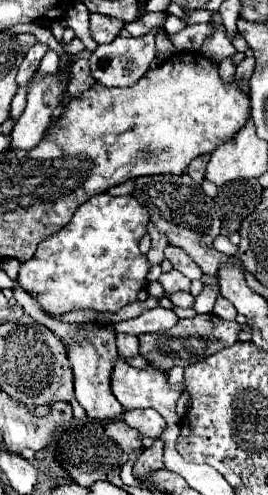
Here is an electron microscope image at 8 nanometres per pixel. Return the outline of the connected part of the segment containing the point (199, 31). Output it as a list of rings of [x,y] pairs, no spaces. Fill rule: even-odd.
[[[204,22],[204,24],[186,26],[178,34],[170,34],[170,40],[180,52],[196,52],[196,50],[200,50],[204,38],[212,36],[214,32],[216,32],[216,24],[214,22]]]

